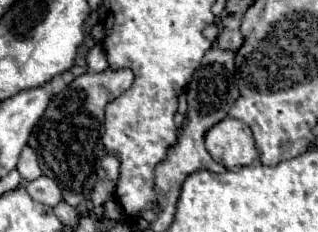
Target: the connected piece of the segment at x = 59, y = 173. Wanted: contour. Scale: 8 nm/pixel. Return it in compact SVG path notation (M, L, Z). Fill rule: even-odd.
M108 68L104 72L86 72L76 80L72 80L60 94L56 94L50 100L44 116L34 126L32 140L28 144L36 150L38 164L44 176L52 178L62 190L66 204L78 206L86 198L86 192L94 188L98 180L100 160L104 156L102 150L104 108L110 100L126 92L132 82L134 74L130 68L120 68L120 70Z

